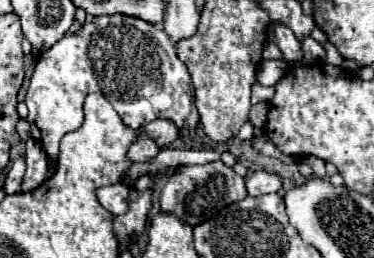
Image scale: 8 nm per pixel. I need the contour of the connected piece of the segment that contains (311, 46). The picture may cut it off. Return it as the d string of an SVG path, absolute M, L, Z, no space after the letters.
M307 37L305 41L303 41L303 61L305 63L309 63L309 65L313 65L313 63L323 63L325 61L325 47L319 43L319 41L315 41L313 37Z

